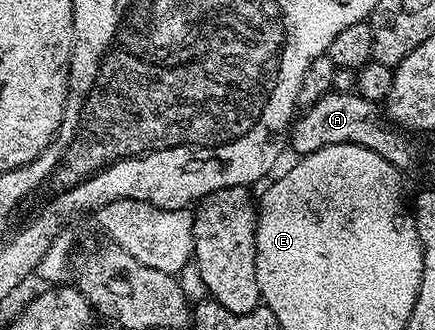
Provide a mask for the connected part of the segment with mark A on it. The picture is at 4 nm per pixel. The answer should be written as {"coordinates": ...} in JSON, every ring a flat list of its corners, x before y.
{"coordinates":[[332,92,321,96,321,100,306,107,292,121,289,146,290,149,295,149,296,155,299,156,337,144,364,146,389,160,389,164,393,164,400,172,407,172,415,166,415,146,406,136,408,137,398,125,388,121,384,111,376,103,365,100,357,92]]}

